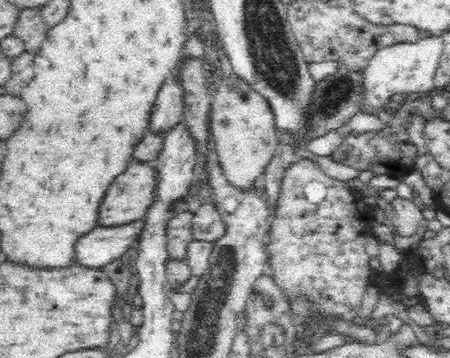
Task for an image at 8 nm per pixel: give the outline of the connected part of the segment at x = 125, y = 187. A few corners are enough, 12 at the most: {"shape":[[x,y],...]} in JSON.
{"shape":[[132,160],[107,189],[98,225],[142,220],[154,168]]}

